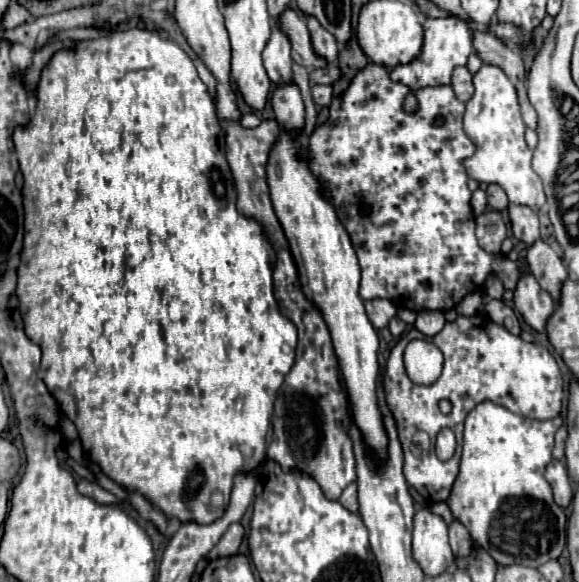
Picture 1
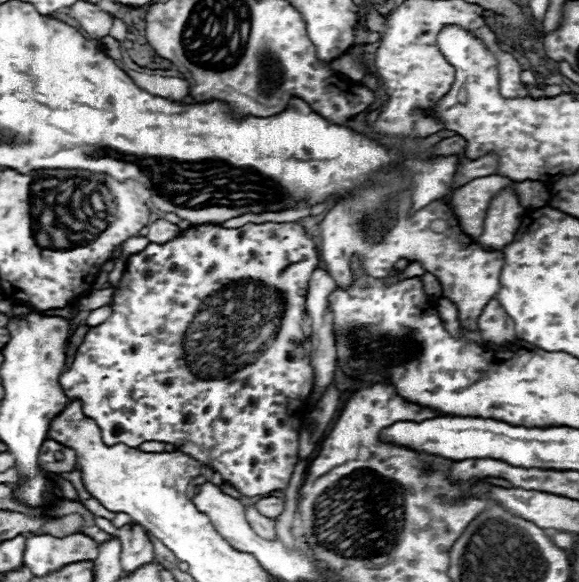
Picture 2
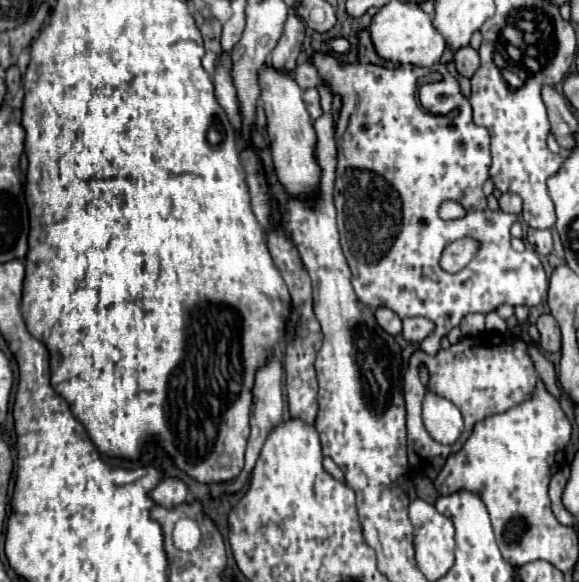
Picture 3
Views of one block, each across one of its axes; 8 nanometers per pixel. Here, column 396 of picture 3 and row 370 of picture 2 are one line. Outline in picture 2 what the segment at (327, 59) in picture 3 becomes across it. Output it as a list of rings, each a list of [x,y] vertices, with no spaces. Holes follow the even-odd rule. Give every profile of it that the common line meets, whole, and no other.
[[[294,222],[278,224],[246,224],[240,228],[222,228],[216,224],[190,226],[180,232],[174,240],[166,244],[150,242],[142,252],[128,258],[124,274],[114,290],[112,298],[112,314],[100,326],[94,326],[84,336],[76,358],[68,372],[60,376],[60,386],[68,398],[80,398],[82,410],[88,418],[92,418],[100,432],[104,444],[126,444],[140,446],[140,442],[170,442],[176,450],[204,462],[214,472],[220,472],[226,482],[230,482],[242,496],[268,496],[270,492],[286,492],[296,460],[298,460],[298,432],[300,418],[306,414],[308,396],[314,386],[314,368],[310,364],[310,348],[308,348],[308,332],[310,332],[310,316],[306,310],[306,290],[312,270],[318,268],[320,254],[311,236]]]

